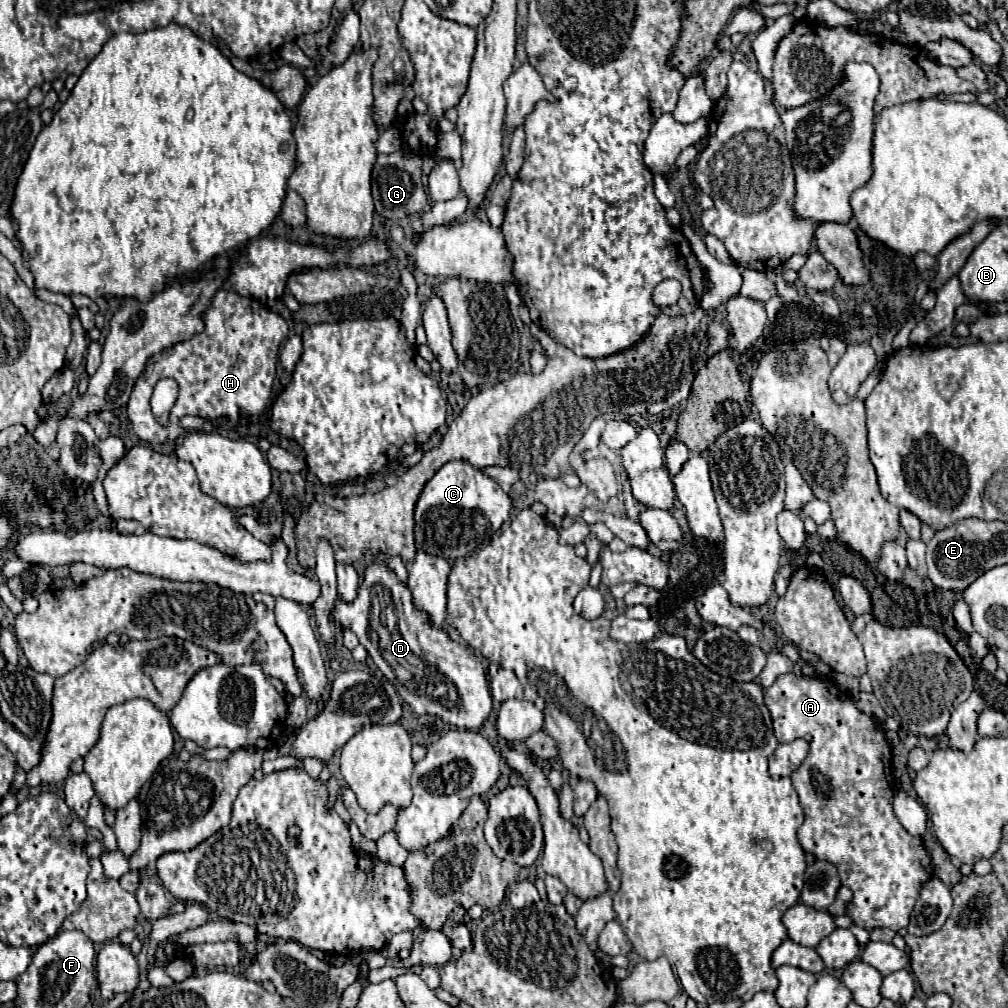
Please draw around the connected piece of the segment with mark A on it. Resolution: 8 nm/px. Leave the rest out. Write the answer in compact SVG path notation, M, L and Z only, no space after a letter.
M794 673L780 675L772 683L772 687L764 691L764 703L770 709L778 743L788 743L796 737L802 737L810 743L808 757L792 773L792 785L800 797L800 805L806 815L798 831L802 849L814 853L818 859L828 859L830 863L836 863L842 885L850 887L854 893L846 915L852 917L858 927L864 927L868 931L876 927L888 927L894 931L906 927L922 883L932 877L932 865L922 845L922 839L912 837L898 823L892 811L892 750L886 743L884 731L880 731L868 715L862 715L854 699L848 693L840 691L826 677L804 677Z

